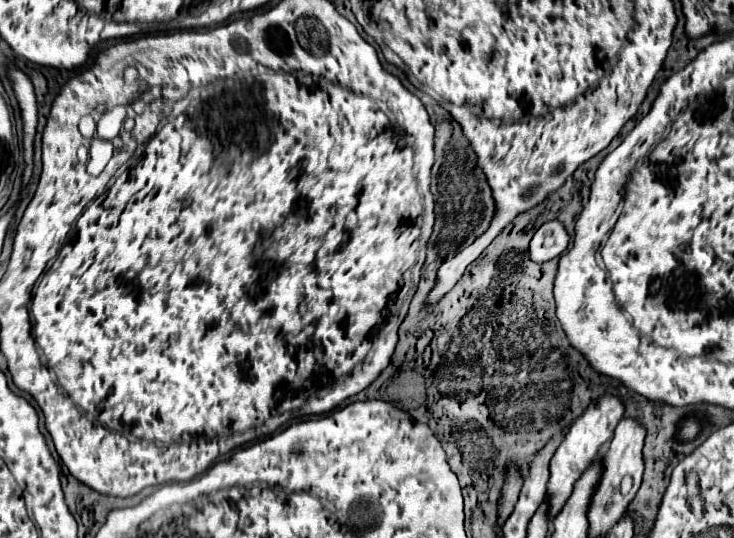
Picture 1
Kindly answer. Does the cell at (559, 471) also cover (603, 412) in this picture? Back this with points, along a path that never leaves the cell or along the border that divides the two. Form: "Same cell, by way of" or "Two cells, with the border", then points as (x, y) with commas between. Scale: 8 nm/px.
Same cell, by way of (587, 439), (603, 419)

